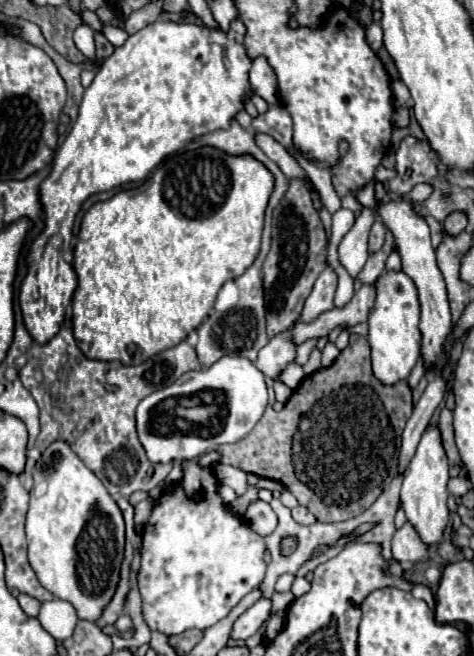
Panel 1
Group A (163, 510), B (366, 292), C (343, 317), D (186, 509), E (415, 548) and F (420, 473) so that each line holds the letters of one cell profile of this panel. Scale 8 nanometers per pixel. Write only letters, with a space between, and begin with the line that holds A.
A D
B C
E
F

